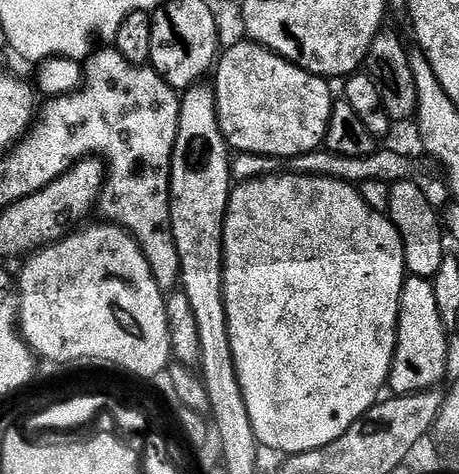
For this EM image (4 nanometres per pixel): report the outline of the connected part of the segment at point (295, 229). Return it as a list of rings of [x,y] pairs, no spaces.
[[[283,173],[232,187],[225,213],[225,311],[243,400],[247,404],[255,436],[264,449],[266,446],[269,450],[278,450],[281,456],[288,456],[323,448],[339,440],[351,424],[377,405],[382,397],[381,389],[384,391],[389,381],[389,369],[397,347],[397,317],[406,277],[405,253],[399,232],[386,215],[367,208],[356,185],[334,178],[317,178],[314,174]]]

